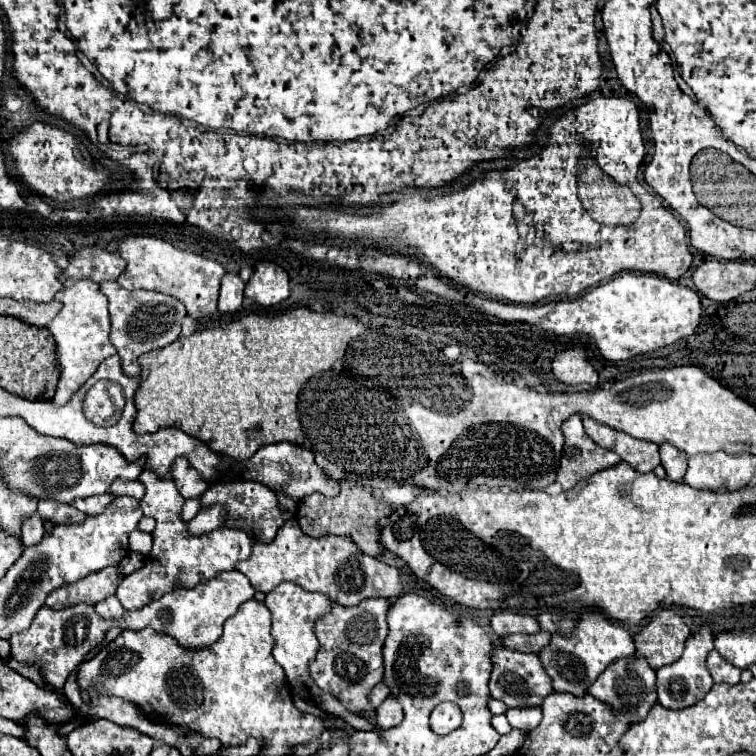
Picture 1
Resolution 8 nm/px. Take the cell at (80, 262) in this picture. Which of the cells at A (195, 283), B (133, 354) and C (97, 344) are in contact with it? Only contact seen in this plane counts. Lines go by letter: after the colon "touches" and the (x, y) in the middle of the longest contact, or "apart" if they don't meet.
A: touches (125, 263)
B: touches (107, 280)
C: touches (87, 279)

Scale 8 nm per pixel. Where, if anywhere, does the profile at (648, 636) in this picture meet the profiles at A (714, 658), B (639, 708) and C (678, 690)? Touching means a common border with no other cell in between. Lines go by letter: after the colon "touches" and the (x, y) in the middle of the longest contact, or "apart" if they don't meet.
A: apart
B: touches (646, 660)
C: touches (680, 655)

